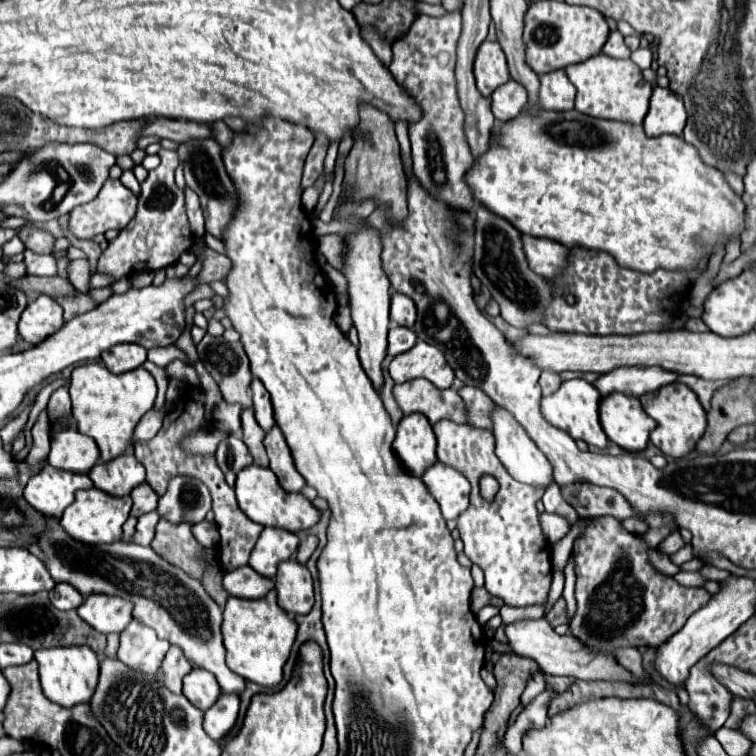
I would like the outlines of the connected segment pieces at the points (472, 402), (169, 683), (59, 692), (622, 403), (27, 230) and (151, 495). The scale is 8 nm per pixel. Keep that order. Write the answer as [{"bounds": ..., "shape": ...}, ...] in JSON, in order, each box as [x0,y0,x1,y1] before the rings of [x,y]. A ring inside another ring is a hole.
[{"bounds":[459,386,497,430],"shape":[[[463,386],[459,390],[459,396],[465,400],[467,404],[467,416],[469,416],[469,424],[477,426],[477,428],[485,428],[491,430],[491,422],[489,422],[489,414],[493,412],[493,406],[497,406],[483,390],[473,388],[473,386]]]},{"bounds":[157,646,193,694],"shape":[[[171,646],[169,652],[165,654],[165,660],[157,672],[157,680],[163,678],[163,686],[167,690],[171,690],[173,694],[181,694],[181,680],[185,674],[189,674],[193,670],[193,666],[189,664],[189,660],[183,656],[181,648]]]},{"bounds":[35,646,99,708],"shape":[[[69,646],[69,648],[47,648],[37,650],[35,660],[39,664],[39,676],[43,692],[49,700],[59,706],[73,708],[77,704],[87,704],[93,696],[99,678],[99,660],[89,646]]]},{"bounds":[599,392,653,452],"shape":[[[621,392],[609,394],[599,406],[601,426],[611,442],[627,452],[643,452],[653,432],[653,420],[645,414],[639,398]]]},{"bounds":[19,224,57,254],"shape":[[[33,224],[21,228],[19,236],[25,242],[25,246],[31,248],[33,252],[37,252],[37,254],[49,254],[53,250],[55,240],[57,240],[53,234],[49,234],[47,230],[41,230],[41,228],[33,226]]]},{"bounds":[131,482,159,518],"shape":[[[147,482],[135,486],[131,492],[131,498],[133,498],[131,516],[135,516],[135,518],[139,518],[141,514],[147,514],[147,512],[153,512],[157,508],[157,500],[159,500],[155,490]]]}]

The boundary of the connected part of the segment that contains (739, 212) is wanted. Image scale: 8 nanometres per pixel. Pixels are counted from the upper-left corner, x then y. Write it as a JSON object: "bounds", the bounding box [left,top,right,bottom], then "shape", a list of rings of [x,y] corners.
{"bounds":[467,110,745,272],"shape":[[[539,110],[537,116],[531,116],[529,112],[521,112],[517,118],[511,122],[505,122],[499,126],[499,144],[491,144],[491,148],[473,164],[471,172],[467,174],[467,182],[473,190],[473,196],[479,204],[489,208],[495,214],[501,214],[507,218],[521,234],[529,234],[533,238],[549,238],[557,240],[559,244],[567,248],[587,248],[587,250],[603,250],[609,252],[617,264],[625,268],[635,268],[639,272],[655,272],[657,268],[667,268],[667,270],[695,270],[703,258],[711,258],[713,250],[717,244],[727,246],[731,238],[739,238],[741,230],[745,230],[745,204],[739,194],[733,192],[733,188],[727,184],[723,172],[719,172],[713,166],[707,166],[701,162],[697,156],[697,150],[689,146],[681,136],[659,136],[659,138],[649,138],[643,132],[643,126],[635,126],[629,122],[619,122],[619,120],[599,120],[585,116],[577,110],[569,112],[547,112]]]}

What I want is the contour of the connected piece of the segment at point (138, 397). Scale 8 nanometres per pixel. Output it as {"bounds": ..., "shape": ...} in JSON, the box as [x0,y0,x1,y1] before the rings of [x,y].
{"bounds":[69,362,157,462],"shape":[[[101,362],[75,366],[69,380],[69,388],[73,402],[73,420],[77,424],[77,430],[85,436],[91,436],[97,442],[101,462],[109,462],[129,448],[129,440],[137,422],[145,412],[153,408],[157,396],[155,380],[143,366],[115,376]]]}

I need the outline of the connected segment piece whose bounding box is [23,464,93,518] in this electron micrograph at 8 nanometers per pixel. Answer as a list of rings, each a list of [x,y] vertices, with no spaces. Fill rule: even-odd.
[[[49,464],[43,466],[25,486],[23,498],[41,514],[51,518],[61,518],[63,510],[73,502],[77,490],[93,488],[87,474],[59,470]]]

